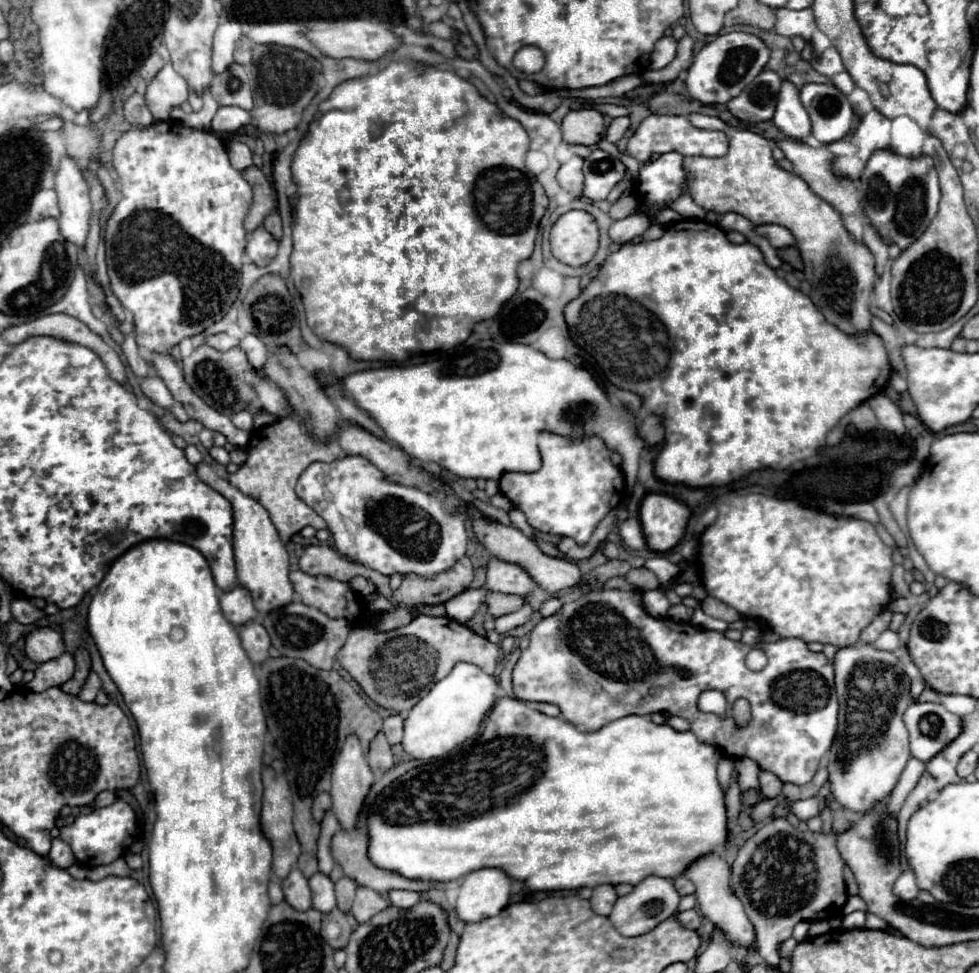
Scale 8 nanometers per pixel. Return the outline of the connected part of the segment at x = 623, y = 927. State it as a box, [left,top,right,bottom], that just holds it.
[610,877,680,937]

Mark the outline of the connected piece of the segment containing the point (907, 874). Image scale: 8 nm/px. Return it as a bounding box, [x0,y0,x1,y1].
[894,871,920,901]

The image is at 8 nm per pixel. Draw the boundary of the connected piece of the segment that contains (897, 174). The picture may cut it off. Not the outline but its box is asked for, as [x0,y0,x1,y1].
[858,149,940,249]

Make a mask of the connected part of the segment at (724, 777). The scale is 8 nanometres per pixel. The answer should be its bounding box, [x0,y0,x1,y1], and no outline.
[718,757,732,789]

